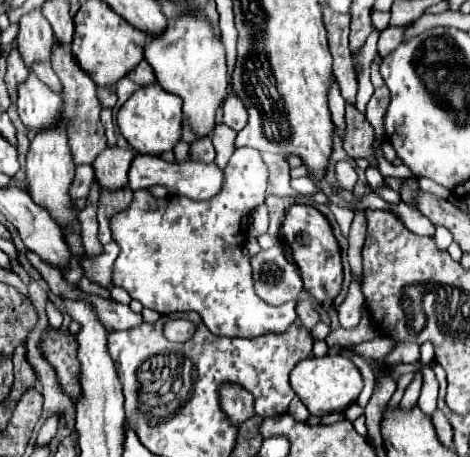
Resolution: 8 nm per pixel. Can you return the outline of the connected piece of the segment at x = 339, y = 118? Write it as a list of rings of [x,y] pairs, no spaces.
[[[332,84],[332,88],[328,90],[328,108],[330,108],[330,112],[332,112],[334,124],[336,124],[338,130],[340,130],[340,136],[342,136],[342,132],[344,132],[344,106],[346,106],[346,102],[344,102],[344,98],[340,96],[338,84]]]

